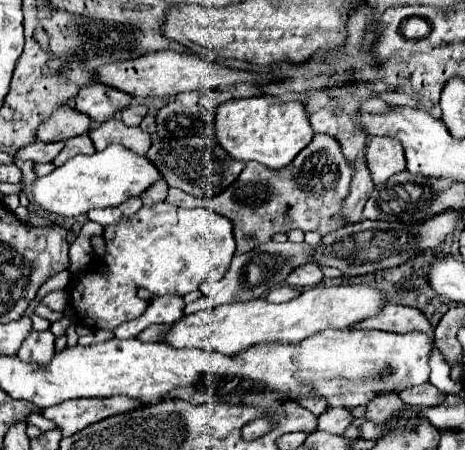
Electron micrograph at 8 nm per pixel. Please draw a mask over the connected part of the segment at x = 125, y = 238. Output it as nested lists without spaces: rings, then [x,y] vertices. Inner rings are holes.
[[[159,202],[151,208],[143,206],[133,218],[123,218],[113,226],[105,228],[105,244],[107,244],[107,256],[103,258],[107,270],[103,276],[97,274],[95,268],[81,272],[71,278],[71,306],[77,312],[79,320],[97,330],[115,330],[127,320],[139,318],[149,300],[139,298],[135,292],[137,288],[149,288],[153,296],[171,296],[179,294],[185,296],[201,286],[205,280],[219,280],[227,272],[233,252],[235,252],[235,240],[233,240],[233,226],[227,218],[219,216],[217,212],[209,208],[179,208],[167,202]]]

